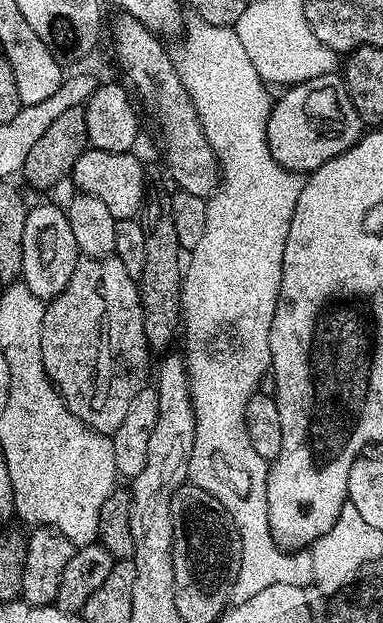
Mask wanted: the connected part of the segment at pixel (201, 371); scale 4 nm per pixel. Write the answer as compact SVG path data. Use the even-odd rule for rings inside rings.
M195 17L193 19L194 23L187 25L184 30L184 37L181 39L182 42L182 51L179 54L176 54L176 65L178 68L178 75L180 76L180 80L184 80L184 88L188 88L188 96L192 100L192 104L196 108L196 112L200 116L200 124L204 128L204 132L208 136L208 144L212 144L212 152L216 152L216 156L218 157L218 165L220 167L220 185L216 191L216 193L209 199L210 209L210 219L205 221L207 225L207 231L205 238L200 240L200 244L196 244L196 248L192 251L189 251L188 254L188 261L185 263L184 266L184 277L182 279L182 322L184 323L184 338L186 334L186 350L184 349L184 357L186 359L186 371L190 374L190 395L192 396L192 408L194 409L194 415L196 416L196 436L194 437L194 443L192 444L192 456L190 457L190 472L188 475L189 481L193 483L193 485L199 486L200 488L204 488L204 492L208 492L212 496L216 496L216 500L220 500L220 504L224 504L224 508L228 512L228 516L232 516L232 520L234 521L234 528L238 532L238 547L241 548L240 552L240 568L236 572L236 584L232 584L232 596L230 597L230 606L235 606L236 604L244 604L246 603L251 596L257 596L260 591L264 588L270 587L271 584L296 584L297 586L301 586L303 588L309 587L311 583L313 583L313 572L312 572L312 560L310 559L309 553L306 552L291 552L288 550L282 549L282 547L276 544L276 540L272 536L272 528L268 524L268 476L266 475L266 471L268 469L268 462L267 459L264 459L260 456L260 452L256 452L256 448L252 444L252 440L250 439L250 429L246 426L246 409L248 408L248 404L254 398L254 395L259 393L260 387L258 386L262 382L262 377L269 375L271 373L272 367L270 364L270 328L272 326L272 316L273 307L274 307L274 293L277 289L278 284L278 258L284 258L284 252L286 251L286 241L288 240L288 230L290 225L292 224L292 212L296 212L296 204L300 200L300 192L302 191L302 184L304 181L303 175L301 173L292 171L292 170L285 170L284 167L280 165L279 162L272 156L272 152L268 148L268 140L266 139L266 125L268 124L268 116L270 115L270 107L272 105L272 94L270 98L270 94L268 91L267 83L263 82L262 78L256 72L256 68L252 68L252 60L248 60L248 52L244 52L244 44L240 44L240 36L234 30L233 26L217 26L216 24L208 24L203 18ZM242 184L248 184L248 202L234 202L236 198L238 198L238 192L240 190L234 190L234 188L242 188ZM232 212L240 212L240 216L238 216L238 220L236 220L236 216L232 214Z

